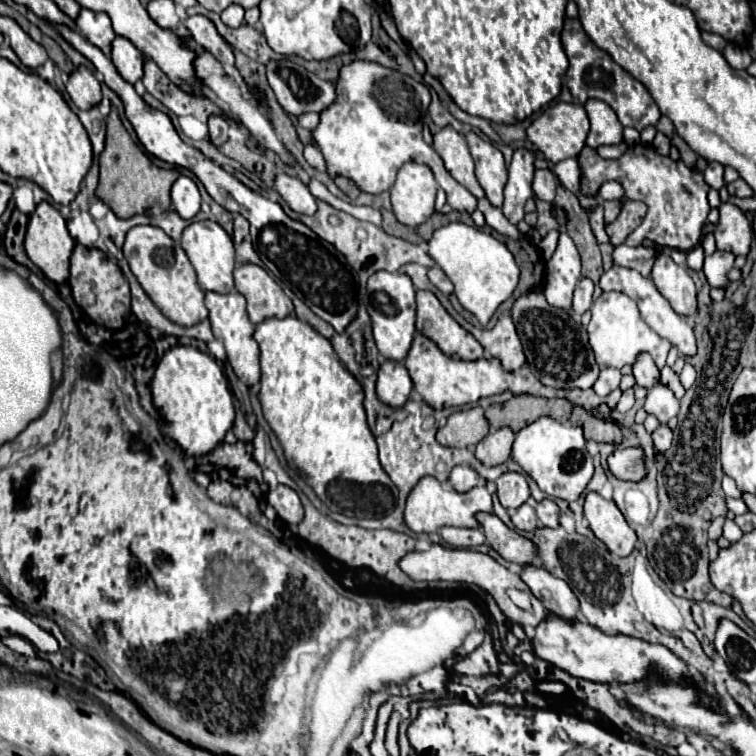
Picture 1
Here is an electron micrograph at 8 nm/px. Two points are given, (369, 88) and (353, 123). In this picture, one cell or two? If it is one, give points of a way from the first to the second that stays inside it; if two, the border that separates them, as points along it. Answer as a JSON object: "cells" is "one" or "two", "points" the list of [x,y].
{"cells":"one","points":[[357,128]]}

